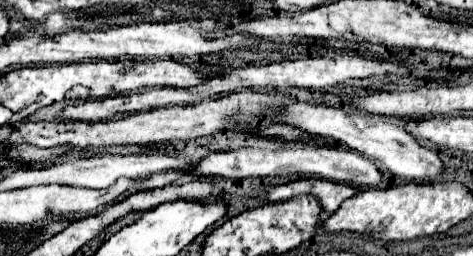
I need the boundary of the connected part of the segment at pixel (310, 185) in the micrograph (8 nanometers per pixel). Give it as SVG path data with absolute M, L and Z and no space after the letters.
M308 178L308 180L296 180L296 182L290 182L290 184L272 188L270 194L268 194L268 200L280 202L280 200L288 200L288 198L294 198L294 196L300 196L300 194L312 194L312 196L318 196L318 200L322 202L322 208L332 214L340 208L340 204L346 198L352 198L358 192L360 190L354 188L354 186Z

